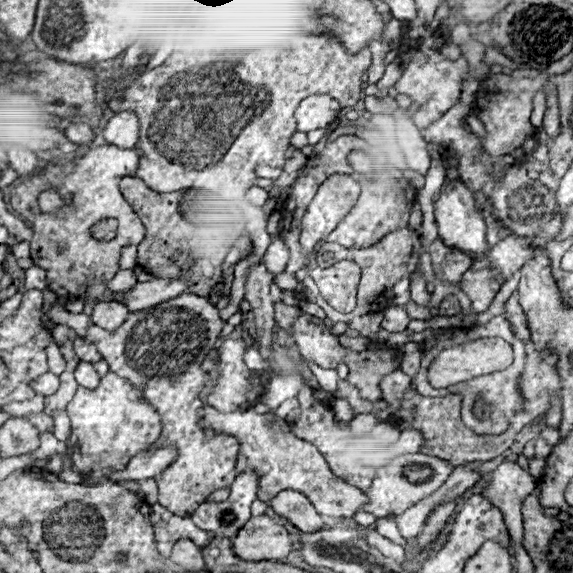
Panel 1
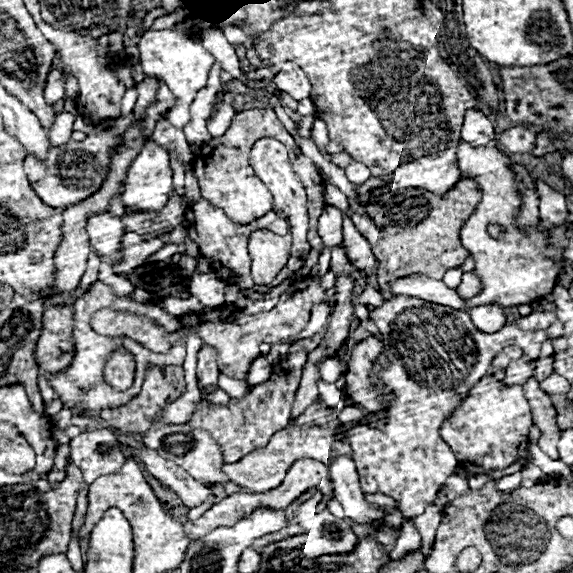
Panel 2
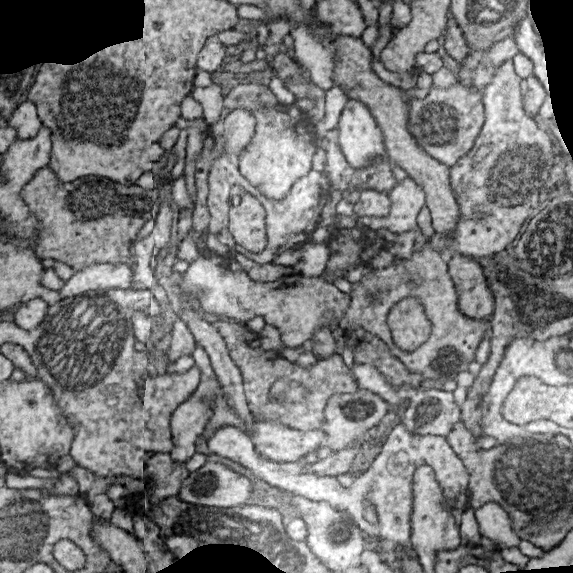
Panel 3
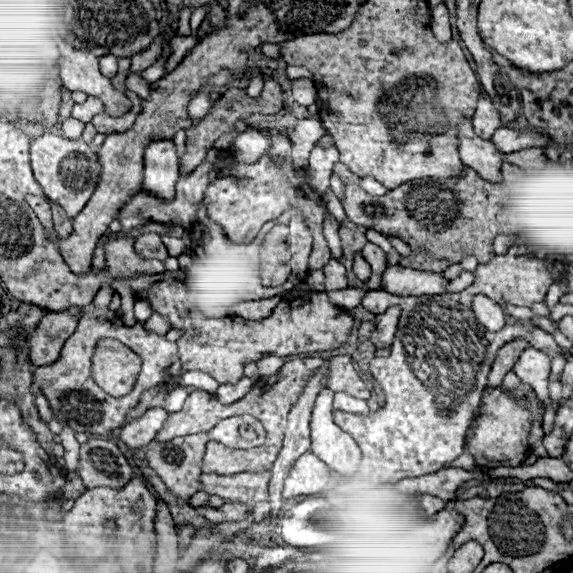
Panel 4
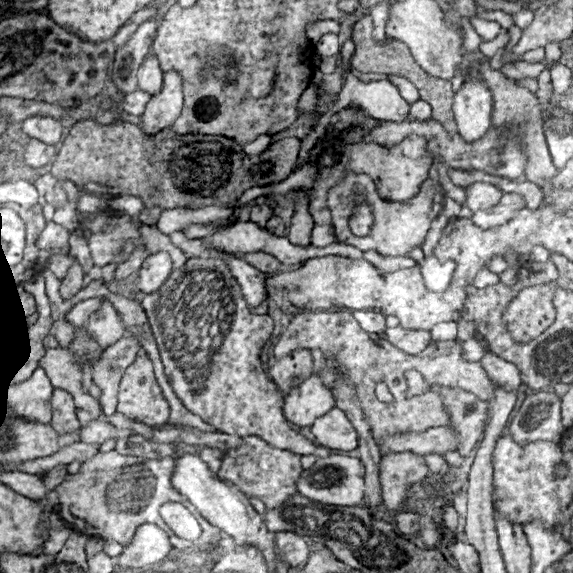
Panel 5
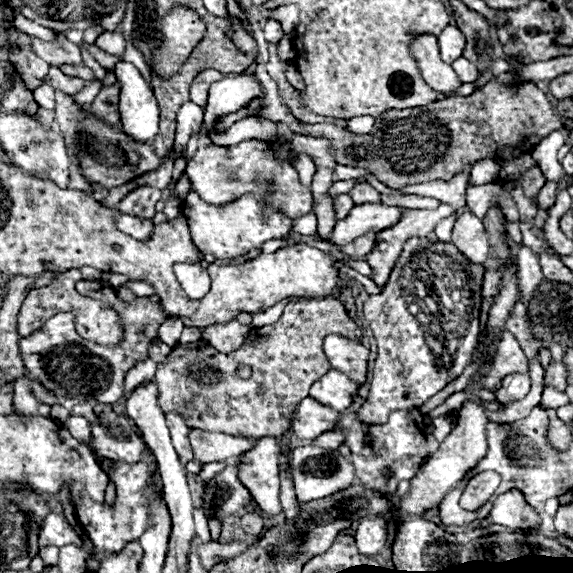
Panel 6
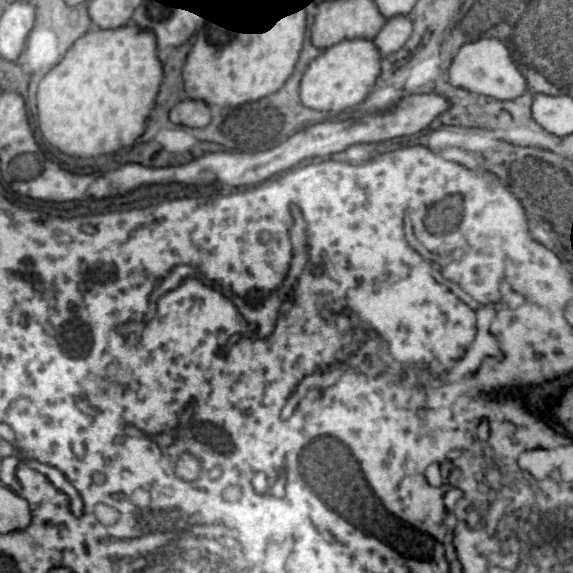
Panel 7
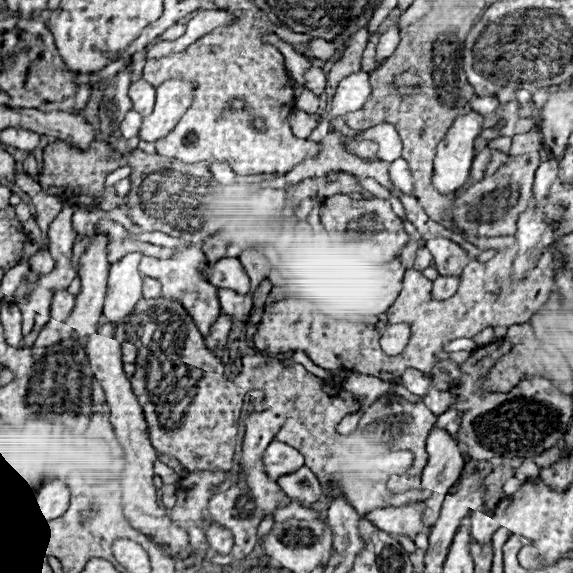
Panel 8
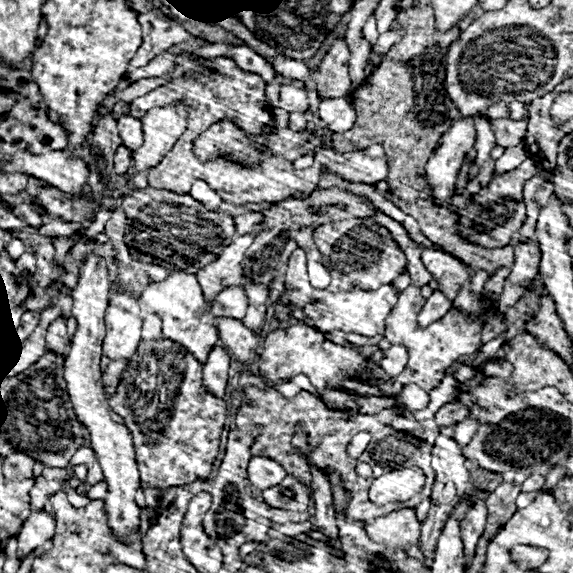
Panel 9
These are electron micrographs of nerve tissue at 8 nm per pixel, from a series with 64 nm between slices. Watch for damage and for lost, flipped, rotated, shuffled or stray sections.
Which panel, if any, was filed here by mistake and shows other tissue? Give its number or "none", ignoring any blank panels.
7

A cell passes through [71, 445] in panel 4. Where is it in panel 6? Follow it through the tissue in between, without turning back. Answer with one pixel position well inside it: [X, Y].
[78, 428]

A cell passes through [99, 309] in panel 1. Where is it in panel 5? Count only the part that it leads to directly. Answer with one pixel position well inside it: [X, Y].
[158, 267]

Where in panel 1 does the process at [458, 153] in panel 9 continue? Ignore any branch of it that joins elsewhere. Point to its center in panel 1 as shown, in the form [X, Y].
[461, 224]

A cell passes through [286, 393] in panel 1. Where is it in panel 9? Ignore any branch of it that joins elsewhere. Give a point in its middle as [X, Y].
[263, 473]

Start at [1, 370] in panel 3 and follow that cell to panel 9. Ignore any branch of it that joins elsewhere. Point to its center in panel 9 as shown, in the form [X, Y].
[56, 335]

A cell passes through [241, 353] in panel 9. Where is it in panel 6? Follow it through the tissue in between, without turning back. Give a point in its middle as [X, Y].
[360, 247]

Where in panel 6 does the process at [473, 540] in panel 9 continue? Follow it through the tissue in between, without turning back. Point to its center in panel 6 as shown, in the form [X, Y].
[114, 437]

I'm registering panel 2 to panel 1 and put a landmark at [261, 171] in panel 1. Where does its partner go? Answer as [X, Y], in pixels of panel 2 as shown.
[348, 144]

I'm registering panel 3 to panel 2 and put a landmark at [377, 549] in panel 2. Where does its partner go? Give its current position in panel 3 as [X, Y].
[156, 506]

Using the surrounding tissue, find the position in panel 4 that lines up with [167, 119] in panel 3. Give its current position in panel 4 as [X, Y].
[347, 154]

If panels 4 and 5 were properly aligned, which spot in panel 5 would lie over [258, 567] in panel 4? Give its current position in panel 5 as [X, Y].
[387, 521]

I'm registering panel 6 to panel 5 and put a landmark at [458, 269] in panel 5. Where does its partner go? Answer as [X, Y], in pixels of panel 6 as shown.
[172, 274]

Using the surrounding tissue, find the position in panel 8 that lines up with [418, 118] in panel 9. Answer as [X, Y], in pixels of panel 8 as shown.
[432, 100]

